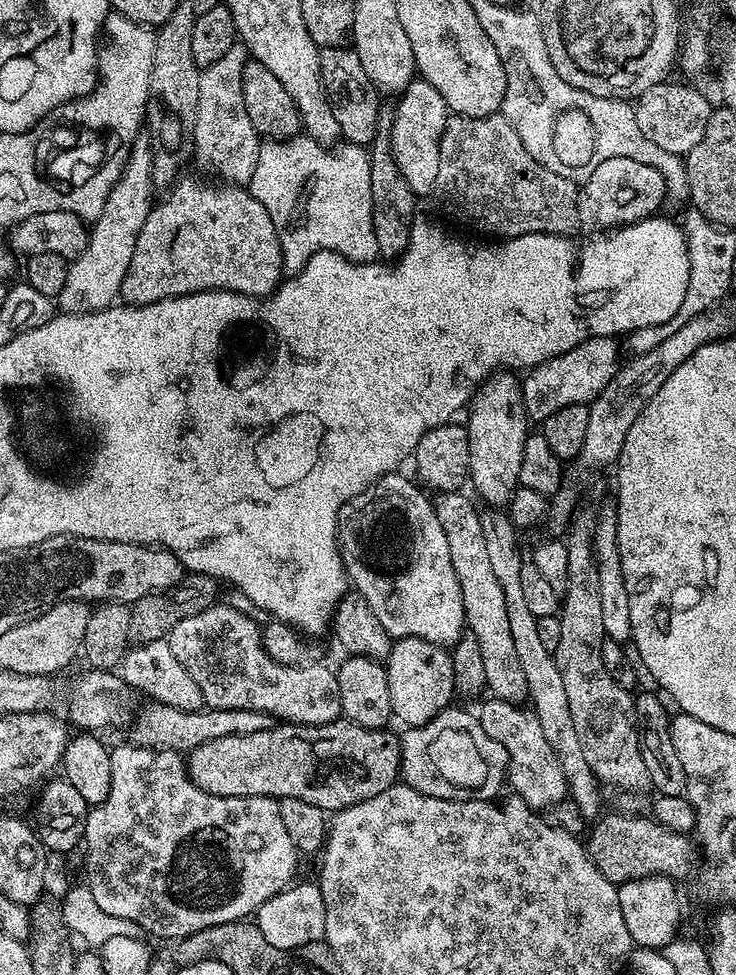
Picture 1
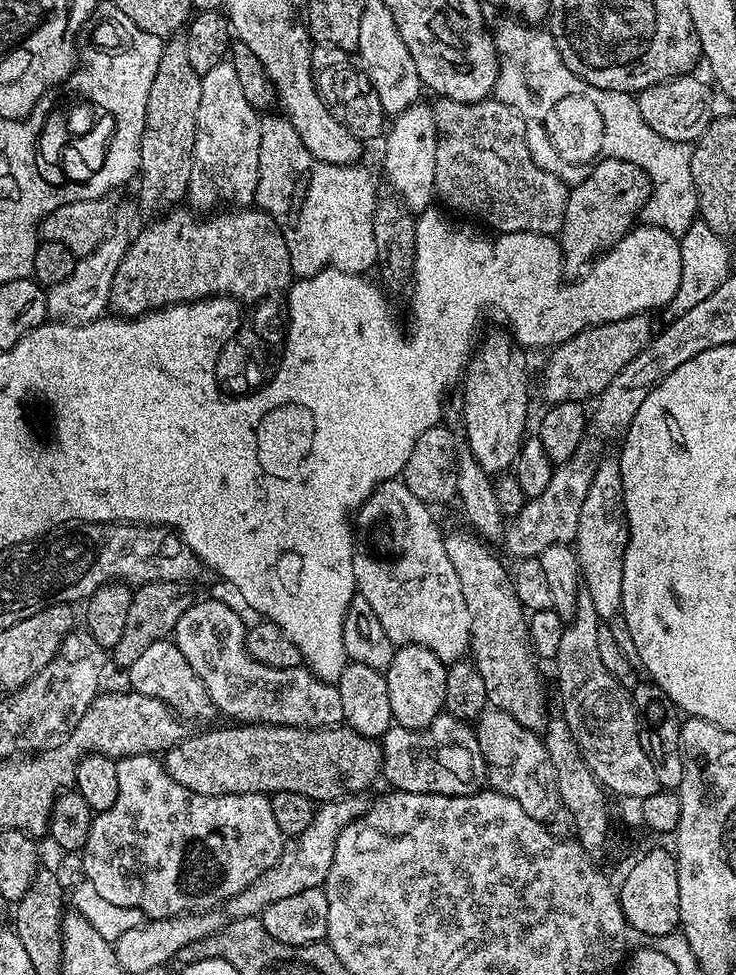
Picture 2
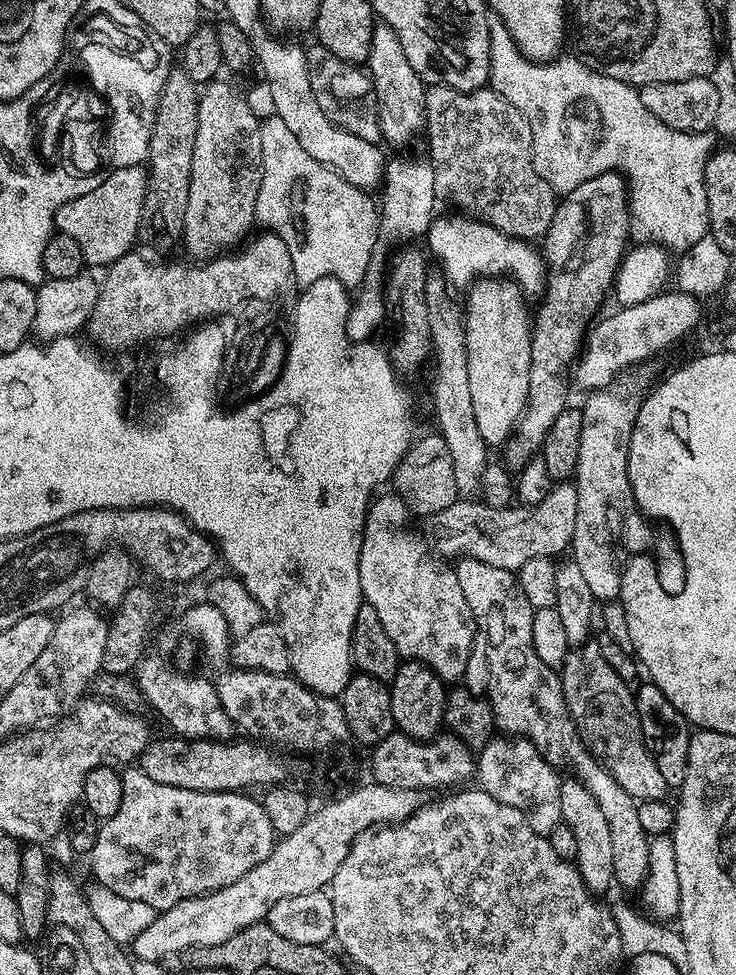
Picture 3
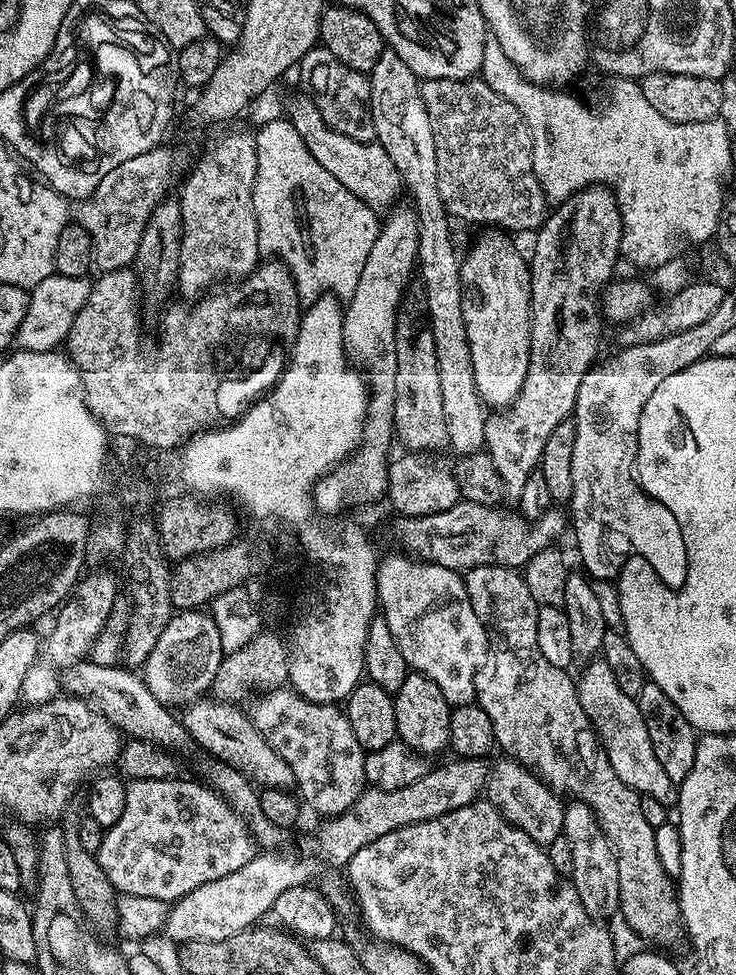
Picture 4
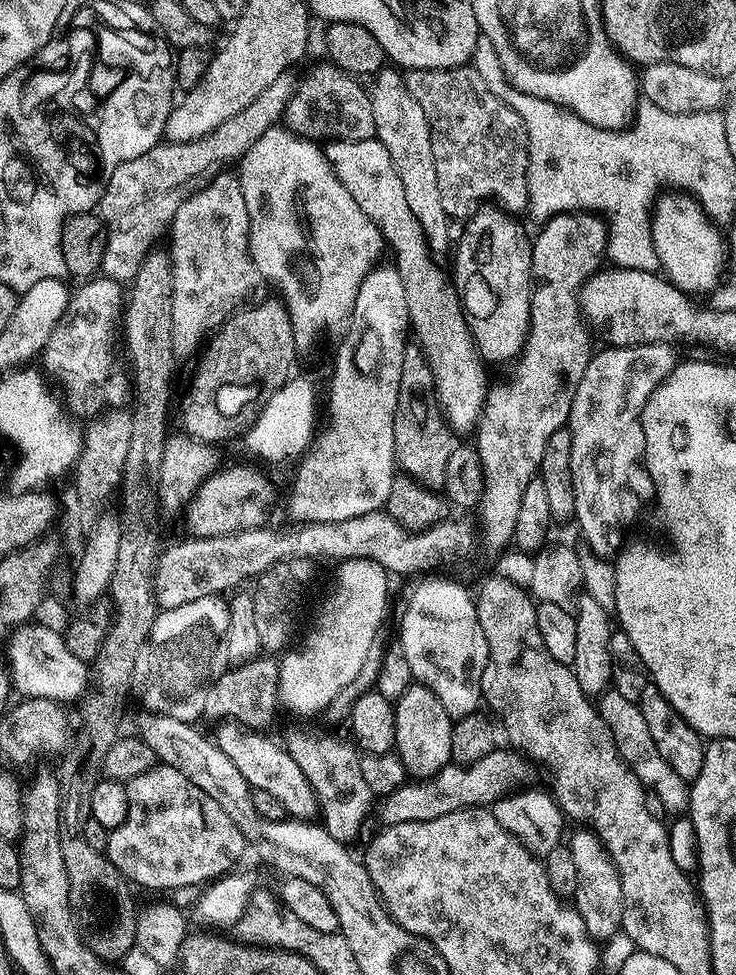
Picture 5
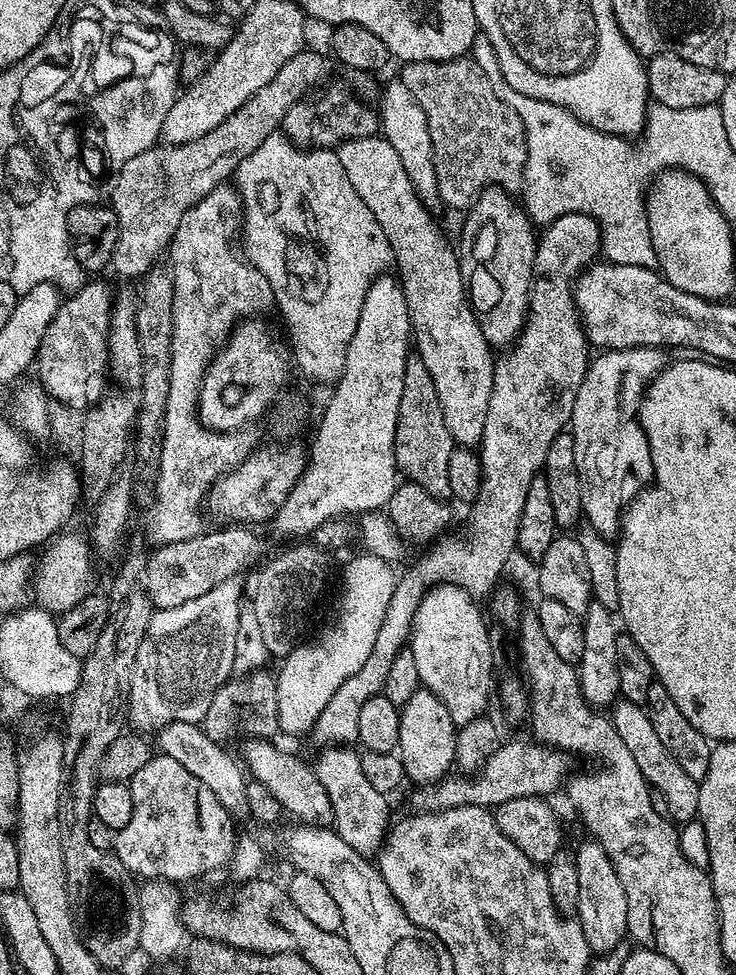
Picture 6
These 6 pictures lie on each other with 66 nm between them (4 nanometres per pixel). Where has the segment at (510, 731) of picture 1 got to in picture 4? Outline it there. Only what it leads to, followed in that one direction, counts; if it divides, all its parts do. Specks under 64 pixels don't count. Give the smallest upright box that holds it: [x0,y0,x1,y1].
[486,758,565,846]

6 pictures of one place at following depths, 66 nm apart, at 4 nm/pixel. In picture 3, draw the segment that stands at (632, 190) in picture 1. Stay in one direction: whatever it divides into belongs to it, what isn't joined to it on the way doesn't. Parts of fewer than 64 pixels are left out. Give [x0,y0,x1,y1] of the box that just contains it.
[502,172,630,470]

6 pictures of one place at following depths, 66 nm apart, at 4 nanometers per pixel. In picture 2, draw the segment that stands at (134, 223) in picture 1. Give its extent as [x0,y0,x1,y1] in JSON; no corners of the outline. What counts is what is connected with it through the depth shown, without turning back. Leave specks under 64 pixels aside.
[47,224,130,324]

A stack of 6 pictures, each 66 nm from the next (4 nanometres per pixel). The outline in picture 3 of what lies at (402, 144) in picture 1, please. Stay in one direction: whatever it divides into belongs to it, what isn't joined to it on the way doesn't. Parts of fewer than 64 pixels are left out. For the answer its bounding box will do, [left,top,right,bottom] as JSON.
[348,159,438,340]

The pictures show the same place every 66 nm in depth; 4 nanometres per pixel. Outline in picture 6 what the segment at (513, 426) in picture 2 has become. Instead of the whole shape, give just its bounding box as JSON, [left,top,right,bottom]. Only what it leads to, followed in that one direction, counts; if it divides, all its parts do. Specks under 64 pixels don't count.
[458,188,537,350]

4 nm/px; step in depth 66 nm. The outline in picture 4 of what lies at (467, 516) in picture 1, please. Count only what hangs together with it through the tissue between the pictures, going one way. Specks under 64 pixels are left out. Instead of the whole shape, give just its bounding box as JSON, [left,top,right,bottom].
[463,564,682,944]

